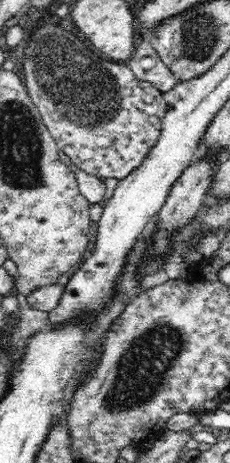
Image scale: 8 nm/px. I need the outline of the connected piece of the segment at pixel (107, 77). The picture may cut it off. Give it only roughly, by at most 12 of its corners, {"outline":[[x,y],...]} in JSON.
{"outline":[[49,23],[26,89],[89,175],[125,178],[167,103],[127,63]]}

